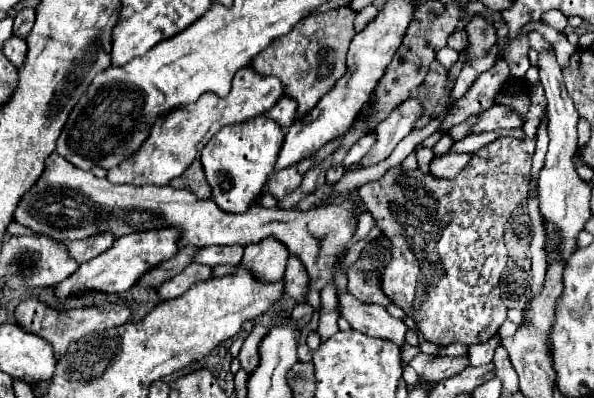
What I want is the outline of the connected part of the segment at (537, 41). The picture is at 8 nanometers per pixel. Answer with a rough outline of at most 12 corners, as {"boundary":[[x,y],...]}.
{"boundary":[[529,33],[529,41],[537,53],[553,49],[551,43],[537,33]]}

